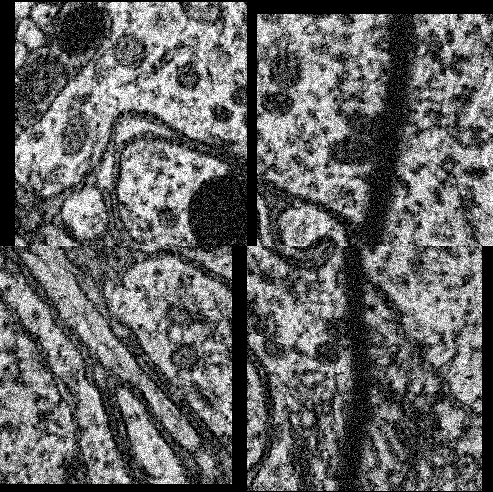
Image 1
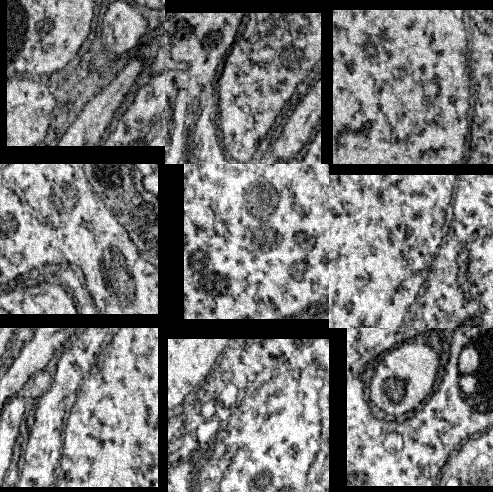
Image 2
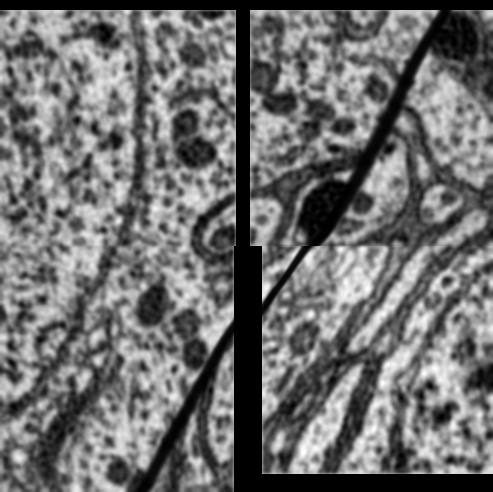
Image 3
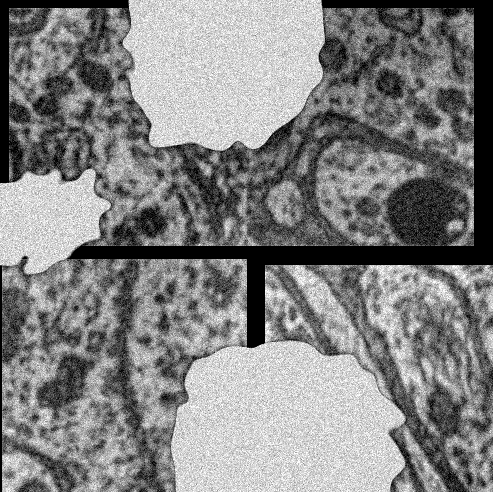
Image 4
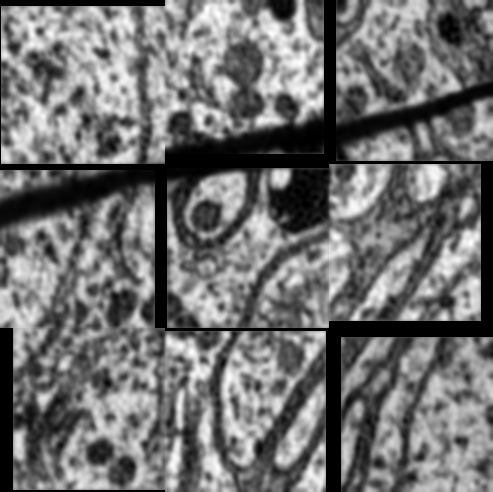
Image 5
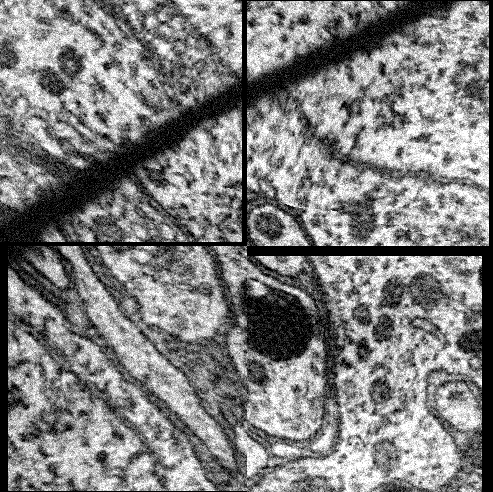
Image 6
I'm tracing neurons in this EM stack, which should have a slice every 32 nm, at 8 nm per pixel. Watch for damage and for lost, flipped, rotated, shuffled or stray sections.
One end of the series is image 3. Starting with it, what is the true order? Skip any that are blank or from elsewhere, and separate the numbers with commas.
3, 1, 6, 4, 2, 5

